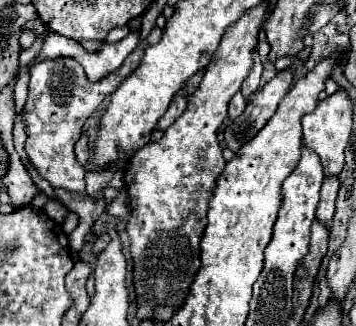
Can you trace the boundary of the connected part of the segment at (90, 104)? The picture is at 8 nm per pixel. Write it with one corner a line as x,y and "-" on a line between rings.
154,27
146,41
140,41
138,47
128,55
122,69
116,73
100,79
98,83
90,83
84,69
68,57
40,61
30,69
30,89
28,99
24,105
24,125
26,125
26,155
38,175
46,179
54,189
66,189
76,195
86,195
86,183
84,183
84,167
74,157
74,145
82,135
84,121
96,111
98,105
106,99
106,95
114,93
114,89
128,77
142,61
146,45
154,45
162,39
162,29

